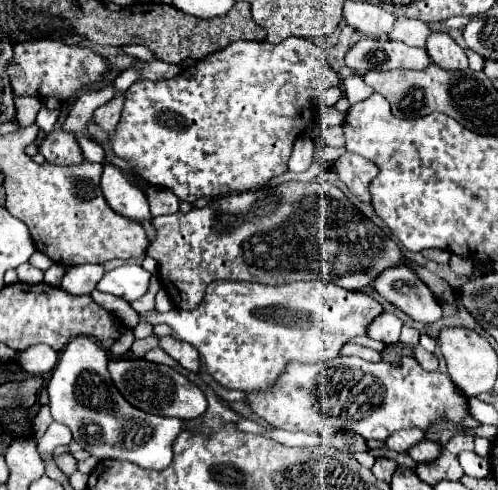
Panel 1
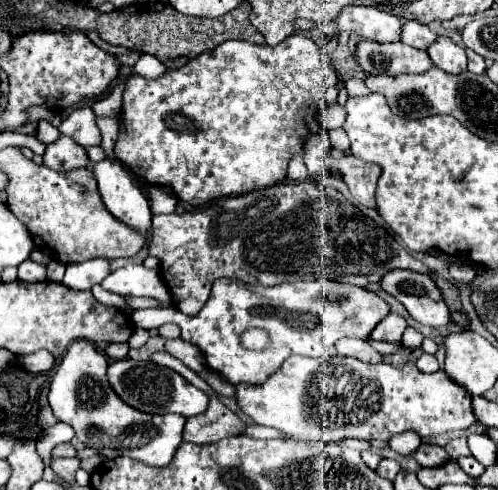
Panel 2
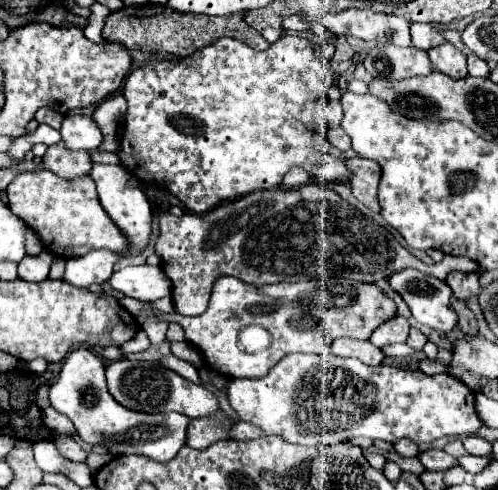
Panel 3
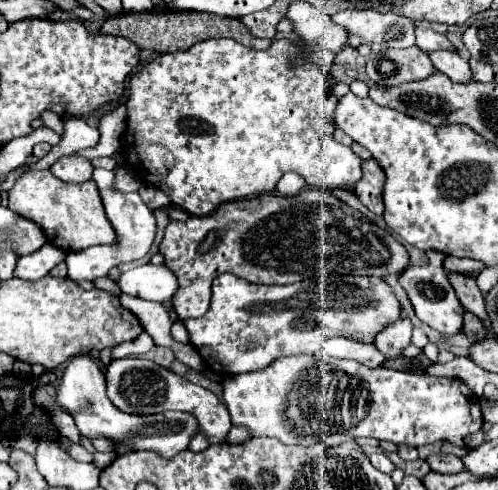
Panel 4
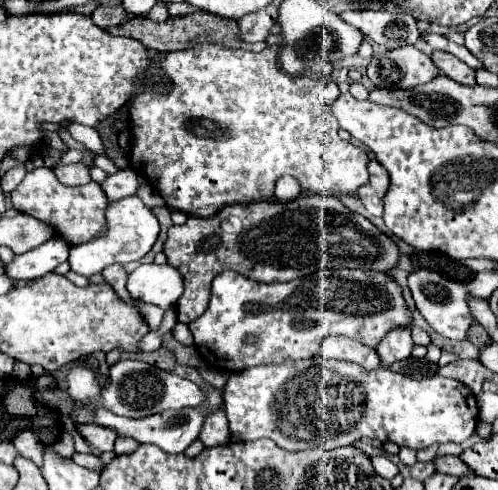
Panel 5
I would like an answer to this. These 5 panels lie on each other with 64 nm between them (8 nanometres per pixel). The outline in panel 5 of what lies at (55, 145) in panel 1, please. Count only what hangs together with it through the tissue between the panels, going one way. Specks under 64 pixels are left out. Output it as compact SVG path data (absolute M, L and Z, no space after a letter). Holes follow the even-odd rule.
M82 162L68 164L68 166L56 166L54 172L56 172L56 178L64 186L82 186L90 182L90 168L84 166Z

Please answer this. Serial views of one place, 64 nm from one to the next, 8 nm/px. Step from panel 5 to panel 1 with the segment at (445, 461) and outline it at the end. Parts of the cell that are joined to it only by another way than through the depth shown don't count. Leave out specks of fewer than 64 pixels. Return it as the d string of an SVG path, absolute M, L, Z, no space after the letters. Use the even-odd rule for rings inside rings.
M422 440L420 444L416 444L416 448L408 450L408 456L414 458L418 464L428 464L434 462L442 452L442 446L432 442L432 440Z

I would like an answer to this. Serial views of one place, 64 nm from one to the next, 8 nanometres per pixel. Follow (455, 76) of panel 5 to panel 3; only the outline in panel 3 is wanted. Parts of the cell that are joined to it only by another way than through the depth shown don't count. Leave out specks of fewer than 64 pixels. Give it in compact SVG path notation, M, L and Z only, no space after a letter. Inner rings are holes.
M444 42L442 46L428 50L428 56L430 56L434 70L440 70L442 74L446 74L454 80L468 76L466 56L458 48L454 48L450 42Z

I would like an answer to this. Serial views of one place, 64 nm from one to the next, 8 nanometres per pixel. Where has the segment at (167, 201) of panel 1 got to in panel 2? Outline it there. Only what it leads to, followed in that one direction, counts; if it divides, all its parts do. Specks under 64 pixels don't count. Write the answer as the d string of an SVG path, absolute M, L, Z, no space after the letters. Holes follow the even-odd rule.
M152 186L150 188L150 208L154 214L170 214L176 208L176 198L168 188Z

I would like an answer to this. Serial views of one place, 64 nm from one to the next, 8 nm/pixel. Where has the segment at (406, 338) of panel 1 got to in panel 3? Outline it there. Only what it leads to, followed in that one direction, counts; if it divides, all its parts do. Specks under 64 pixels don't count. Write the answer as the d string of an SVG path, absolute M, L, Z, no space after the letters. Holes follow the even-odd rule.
M412 328L410 330L410 336L408 336L408 346L412 346L414 350L422 350L424 348L424 344L426 344L428 340L426 340L426 336L420 332L420 330L416 330L416 328Z

